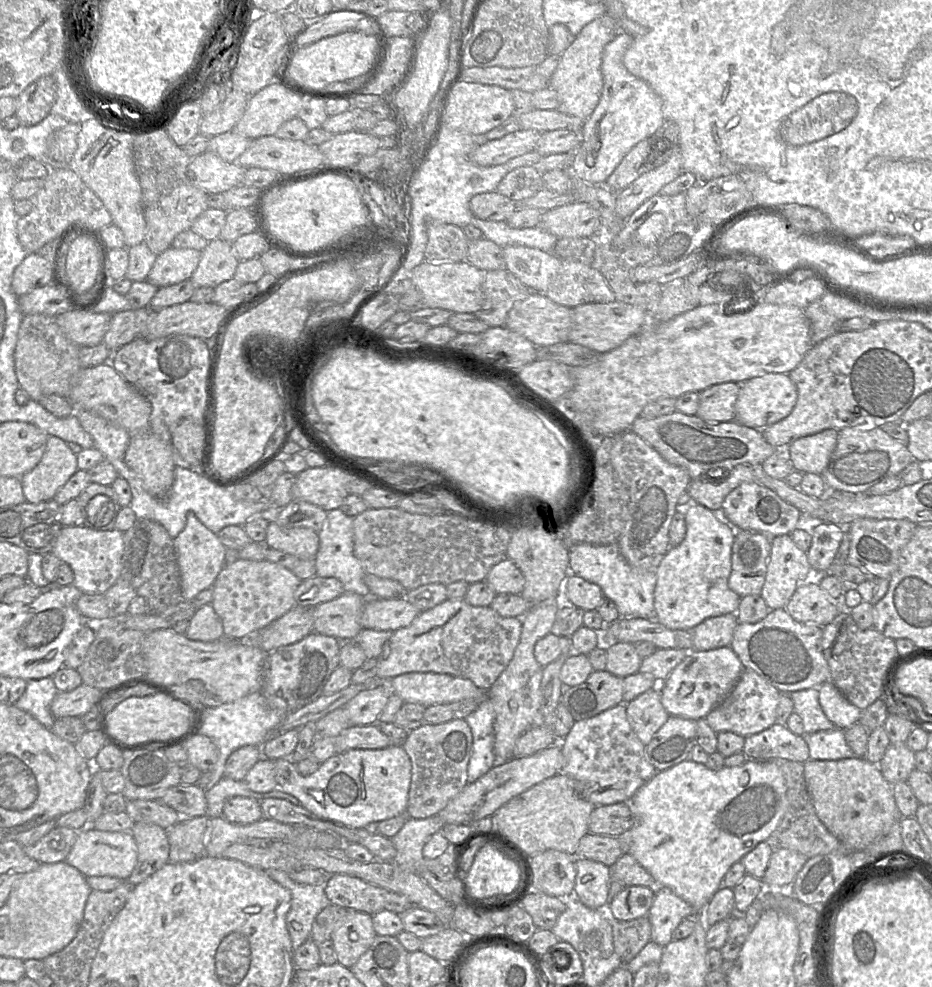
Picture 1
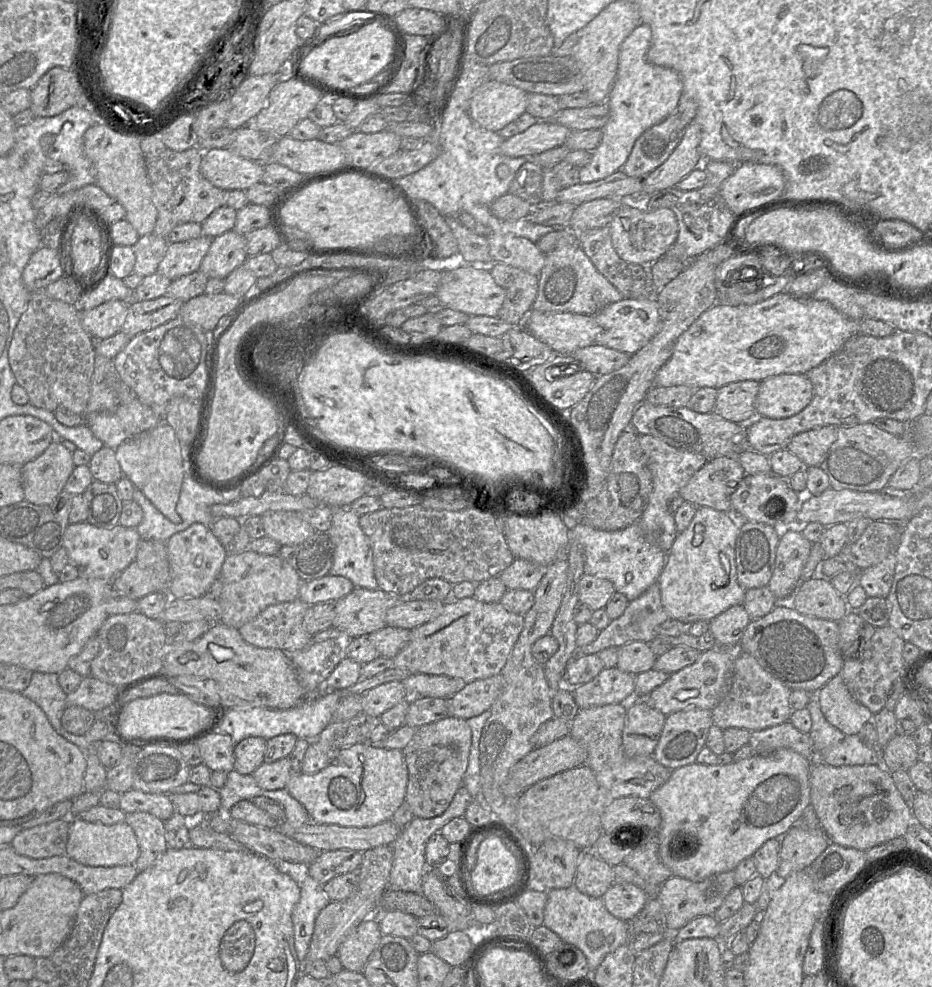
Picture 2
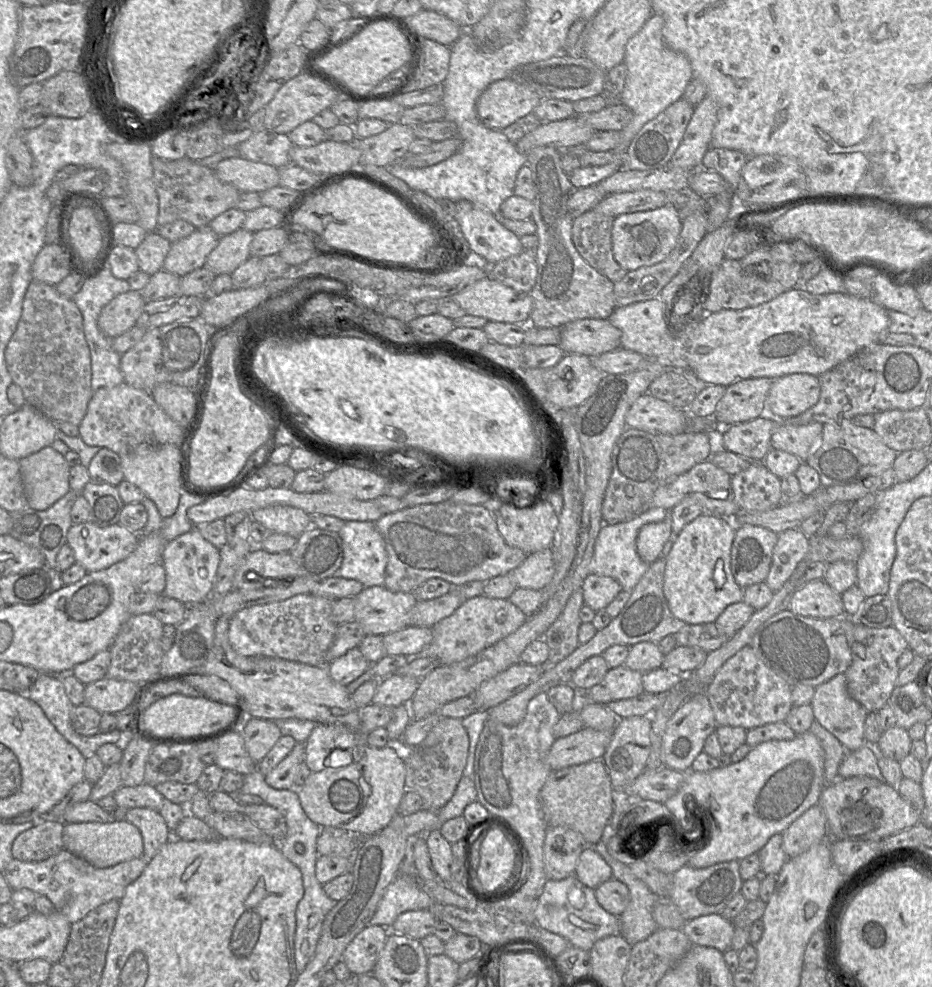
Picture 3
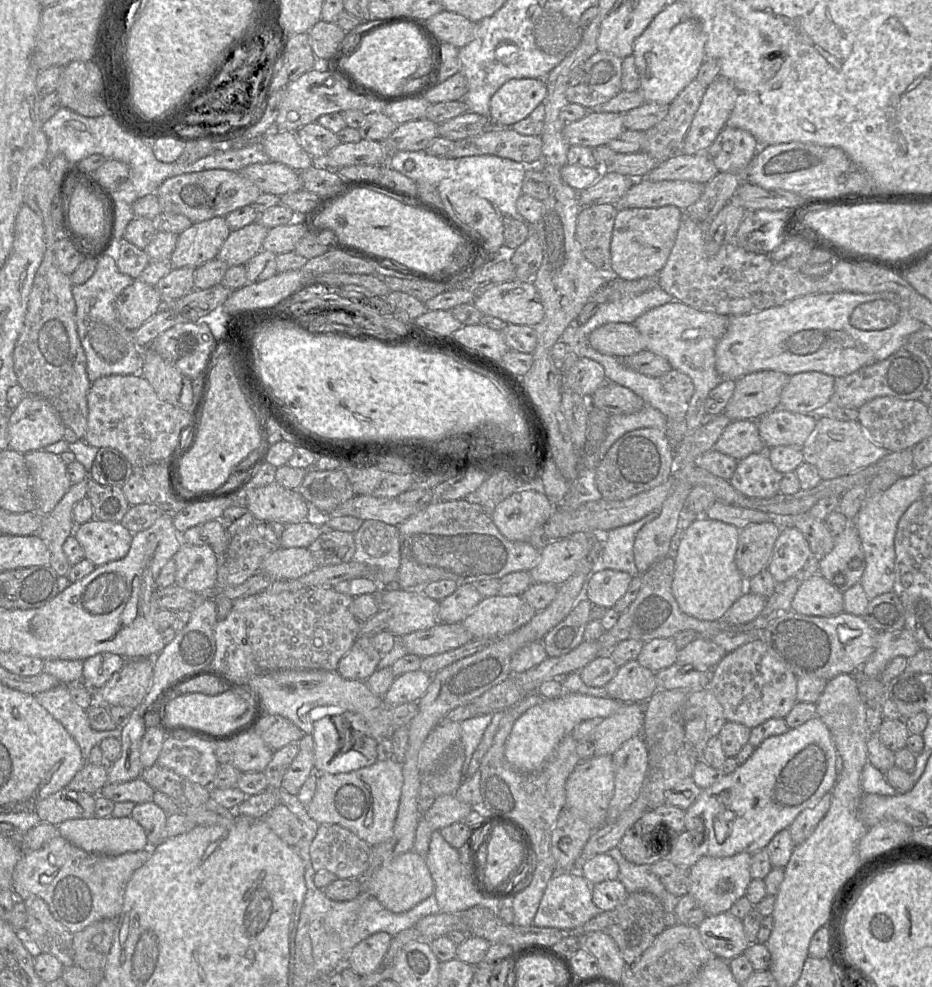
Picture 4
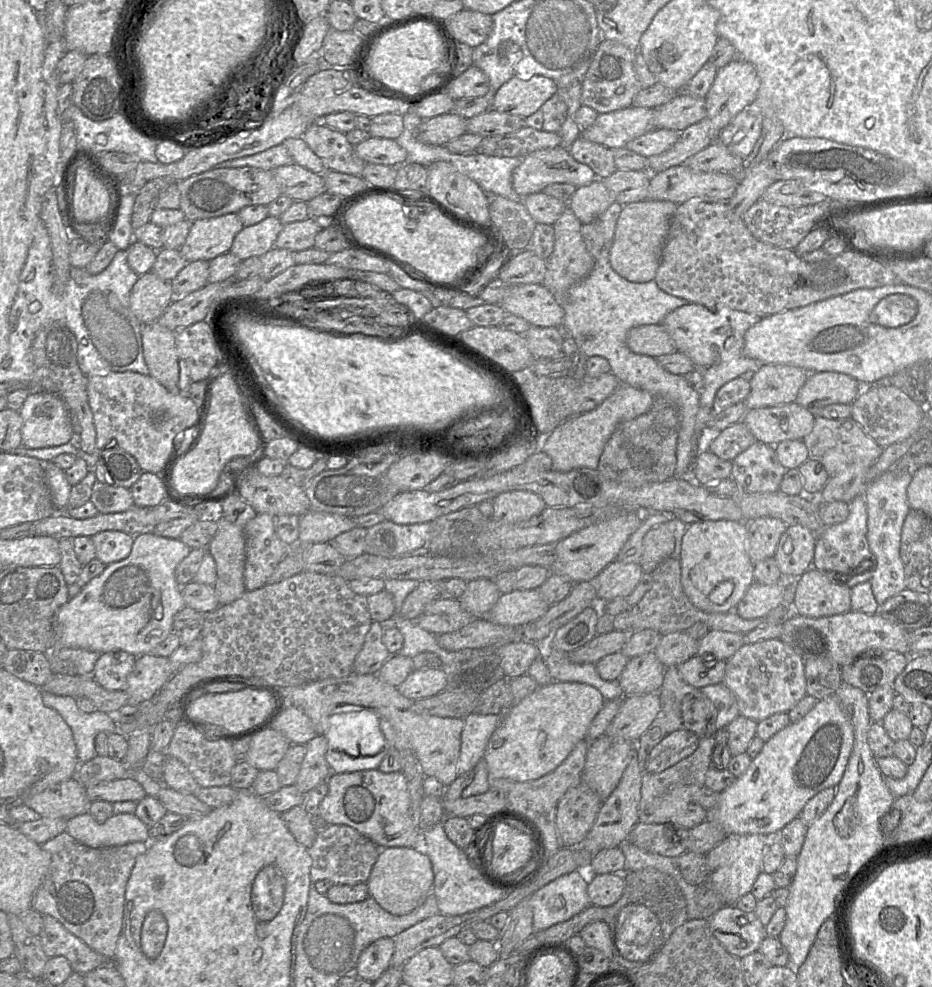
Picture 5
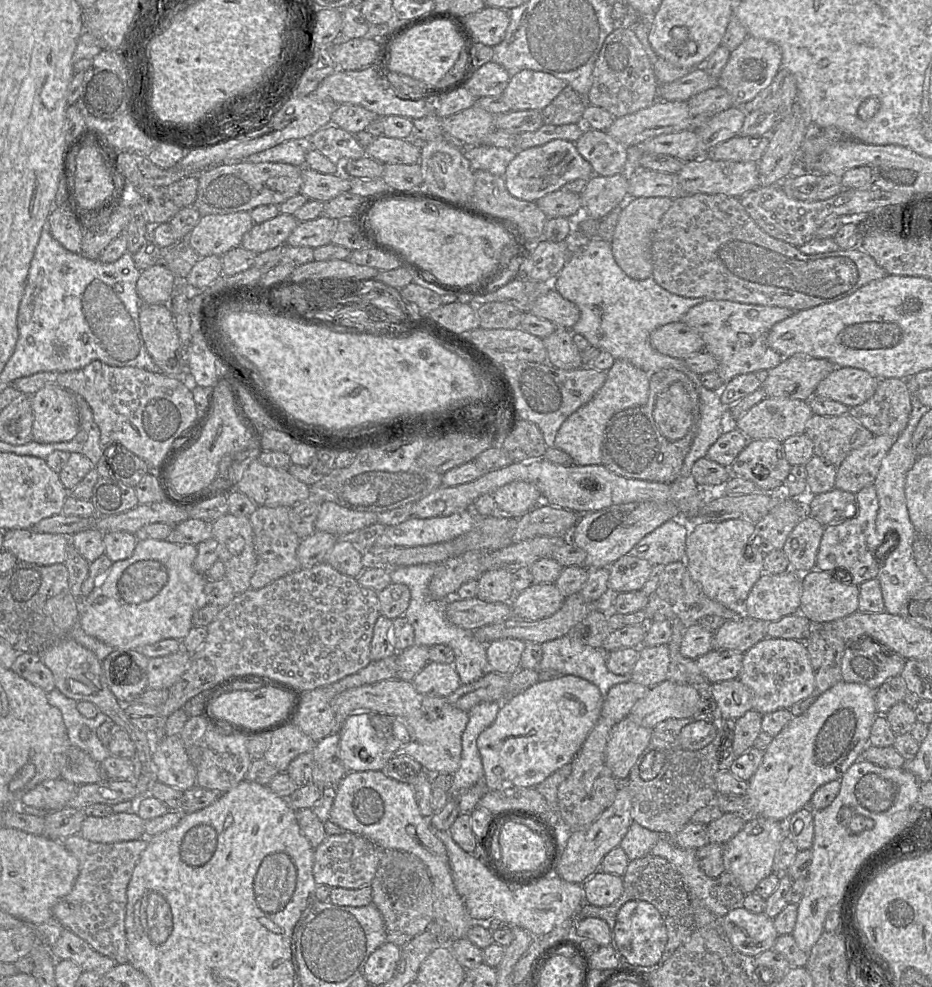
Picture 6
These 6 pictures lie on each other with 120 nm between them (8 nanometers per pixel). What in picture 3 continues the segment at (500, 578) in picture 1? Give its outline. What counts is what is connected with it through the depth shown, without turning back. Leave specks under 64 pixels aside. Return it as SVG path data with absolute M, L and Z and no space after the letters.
M550 548L527 554L526 559L509 575L517 588L542 590L555 573L555 565Z

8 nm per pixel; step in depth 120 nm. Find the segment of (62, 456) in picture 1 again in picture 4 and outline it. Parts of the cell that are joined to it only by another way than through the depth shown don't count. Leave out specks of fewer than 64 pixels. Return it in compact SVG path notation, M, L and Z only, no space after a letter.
M42 449L23 454L27 464L32 490L36 499L37 509L42 514L50 513L63 498L72 485L67 476L67 465L58 454L46 452Z

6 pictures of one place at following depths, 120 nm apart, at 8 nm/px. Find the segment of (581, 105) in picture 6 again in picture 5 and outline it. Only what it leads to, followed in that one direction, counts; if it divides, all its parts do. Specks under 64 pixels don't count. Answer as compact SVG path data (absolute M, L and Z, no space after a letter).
M555 93L541 108L525 118L525 126L547 132L558 132L567 116L567 105L563 98Z

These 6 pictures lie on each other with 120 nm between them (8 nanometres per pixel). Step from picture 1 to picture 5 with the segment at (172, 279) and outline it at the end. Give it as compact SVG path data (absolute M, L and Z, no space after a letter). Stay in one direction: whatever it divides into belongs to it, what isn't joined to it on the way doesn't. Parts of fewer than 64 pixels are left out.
M237 213L193 221L179 252L188 263L211 261L230 251L234 238L243 228Z

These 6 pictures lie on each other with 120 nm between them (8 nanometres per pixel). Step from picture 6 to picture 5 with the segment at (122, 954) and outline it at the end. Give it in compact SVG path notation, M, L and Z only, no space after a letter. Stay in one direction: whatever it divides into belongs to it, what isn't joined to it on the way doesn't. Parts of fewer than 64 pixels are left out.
M66 832L59 834L41 845L51 855L51 865L48 875L34 895L32 909L57 919L69 932L113 963L122 931L126 885L137 857L147 851L148 845L146 842L134 842L109 848L91 848Z

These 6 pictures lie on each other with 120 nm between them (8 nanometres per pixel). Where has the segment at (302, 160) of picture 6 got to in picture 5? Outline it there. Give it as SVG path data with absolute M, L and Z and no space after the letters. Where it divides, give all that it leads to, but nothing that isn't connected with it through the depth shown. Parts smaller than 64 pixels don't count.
M282 143L254 155L222 162L215 168L240 168L248 166L271 170L292 163L294 163L293 159L286 146Z

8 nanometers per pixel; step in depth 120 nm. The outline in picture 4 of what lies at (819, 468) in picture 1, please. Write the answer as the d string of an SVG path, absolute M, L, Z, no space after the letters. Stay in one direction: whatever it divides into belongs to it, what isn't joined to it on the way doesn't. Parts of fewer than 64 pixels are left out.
M778 407L760 417L758 432L767 449L776 446L803 447L812 437L815 414L800 414Z

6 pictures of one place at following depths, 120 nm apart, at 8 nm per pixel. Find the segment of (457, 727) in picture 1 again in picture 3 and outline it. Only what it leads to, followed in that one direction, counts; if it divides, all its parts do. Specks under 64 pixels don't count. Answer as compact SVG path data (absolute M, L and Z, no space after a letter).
M441 718L426 738L417 746L404 748L403 762L405 765L406 790L418 793L423 800L423 809L438 811L452 798L466 766L469 750L469 737L461 719Z

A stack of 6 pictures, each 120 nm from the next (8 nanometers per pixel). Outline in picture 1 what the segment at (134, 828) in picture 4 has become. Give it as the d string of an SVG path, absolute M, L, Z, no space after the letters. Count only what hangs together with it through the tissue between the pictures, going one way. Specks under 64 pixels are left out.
M88 825L78 831L65 861L85 877L109 876L127 881L137 864L137 856L136 841L130 831L100 831Z

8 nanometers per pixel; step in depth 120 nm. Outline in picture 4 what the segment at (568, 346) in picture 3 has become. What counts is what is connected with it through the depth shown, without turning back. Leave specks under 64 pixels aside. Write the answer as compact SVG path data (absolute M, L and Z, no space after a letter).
M608 323L589 335L590 346L604 355L617 358L645 350L644 340L633 324Z

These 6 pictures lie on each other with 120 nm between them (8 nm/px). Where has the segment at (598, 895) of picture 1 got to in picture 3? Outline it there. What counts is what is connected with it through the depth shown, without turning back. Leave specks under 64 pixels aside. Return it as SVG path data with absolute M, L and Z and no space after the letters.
M587 845L579 856L574 875L592 889L613 878L612 869L604 858L593 846Z

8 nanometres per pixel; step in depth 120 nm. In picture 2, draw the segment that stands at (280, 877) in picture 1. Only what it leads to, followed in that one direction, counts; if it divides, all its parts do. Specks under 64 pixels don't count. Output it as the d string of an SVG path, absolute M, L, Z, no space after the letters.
M285 860L271 861L280 872L291 877L300 889L300 899L292 911L292 923L296 955L299 962L303 962L308 952L315 920L330 900L322 886L310 876L309 864Z

